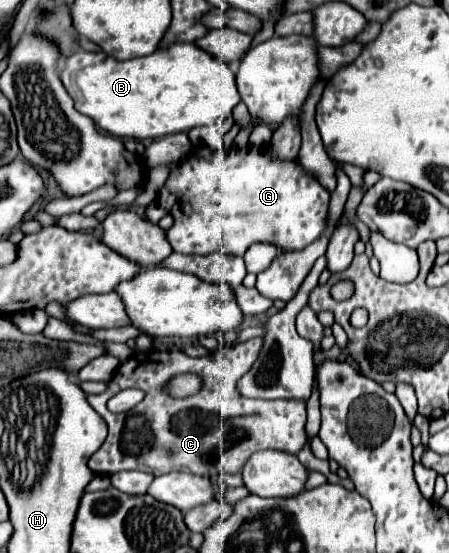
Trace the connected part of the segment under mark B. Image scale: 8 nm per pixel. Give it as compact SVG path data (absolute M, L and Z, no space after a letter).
M173 43L165 51L157 49L151 55L129 61L101 57L101 53L77 51L65 61L61 81L73 97L75 109L79 113L91 117L103 131L129 139L157 139L173 133L187 133L195 127L211 127L217 119L233 117L233 109L241 103L235 87L235 73L229 69L229 65L213 59L213 55L201 51L193 43Z

